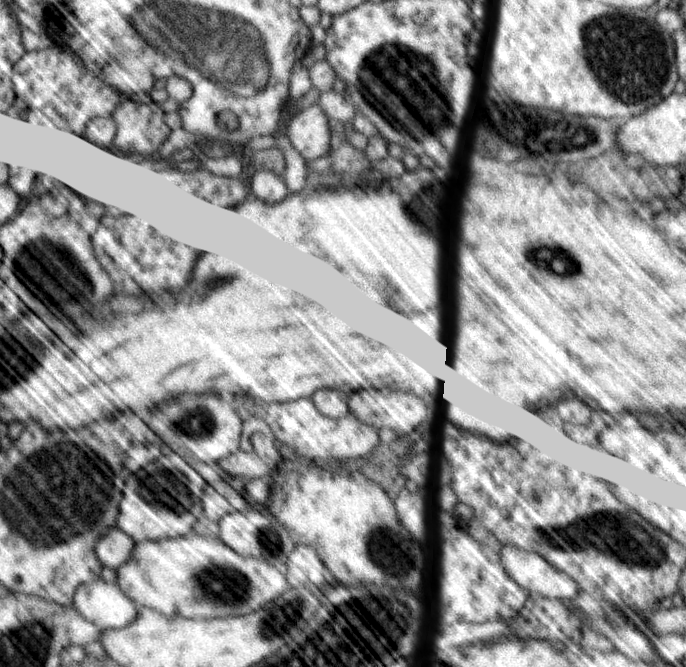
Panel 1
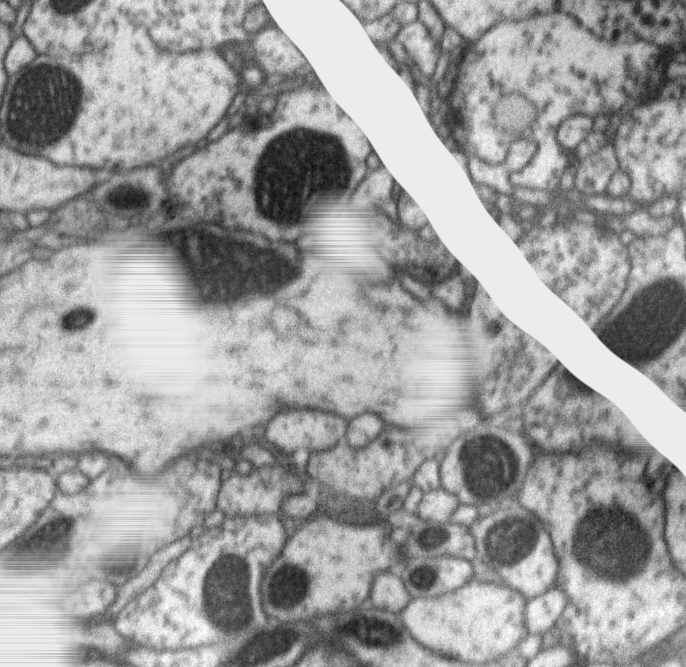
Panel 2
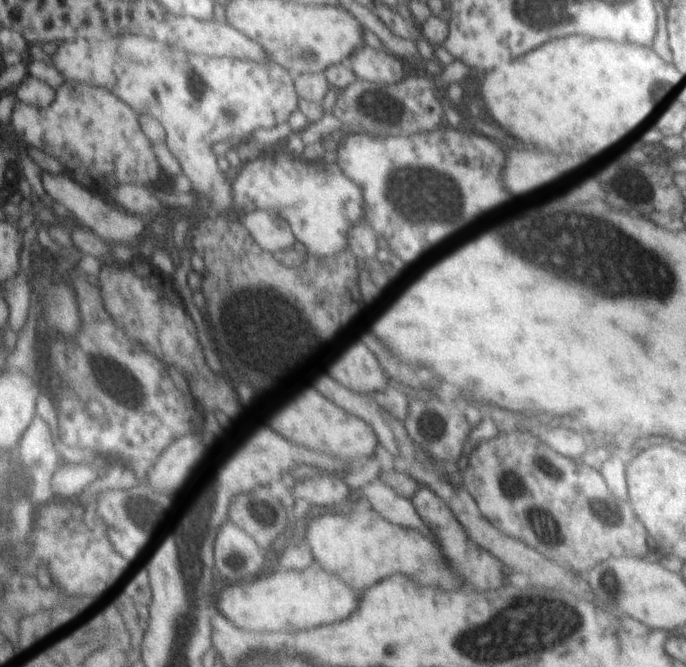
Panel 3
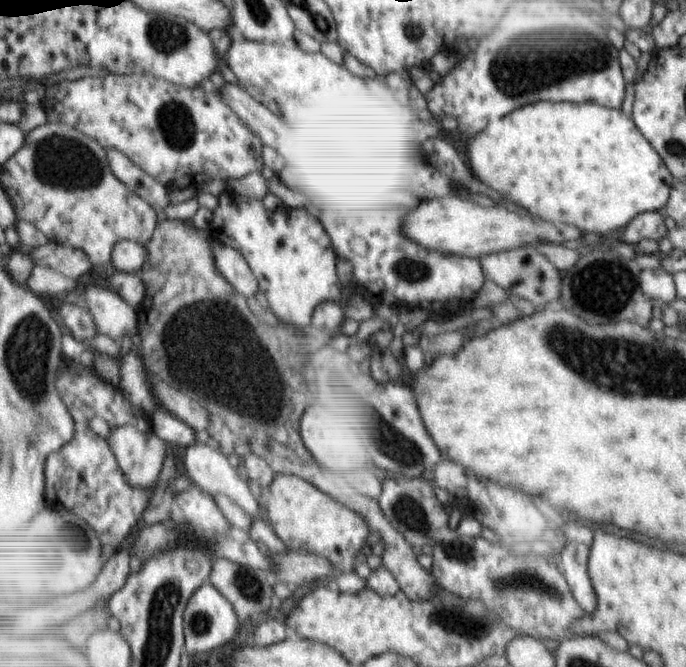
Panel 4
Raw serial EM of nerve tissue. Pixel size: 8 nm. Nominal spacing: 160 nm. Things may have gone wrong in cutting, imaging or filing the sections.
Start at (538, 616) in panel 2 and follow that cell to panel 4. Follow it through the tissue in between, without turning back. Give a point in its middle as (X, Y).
(110, 656)

